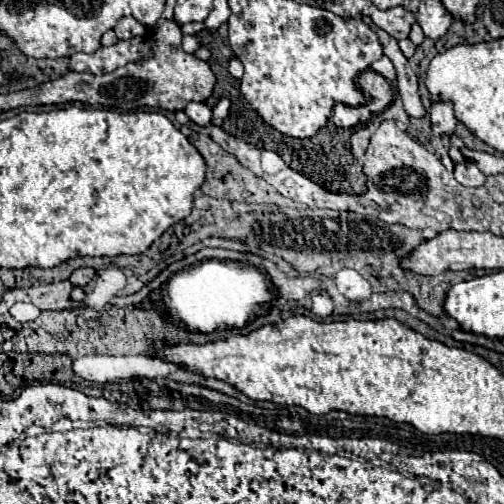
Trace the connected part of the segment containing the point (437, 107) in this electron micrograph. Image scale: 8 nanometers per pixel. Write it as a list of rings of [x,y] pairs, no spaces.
[[[435,103],[429,111],[429,119],[431,119],[431,133],[435,137],[445,137],[445,135],[449,137],[457,127],[451,103]]]

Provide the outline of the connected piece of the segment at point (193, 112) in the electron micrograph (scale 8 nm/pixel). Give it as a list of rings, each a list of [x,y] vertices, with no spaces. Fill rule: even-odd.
[[[189,103],[185,113],[189,115],[189,119],[201,127],[207,127],[213,123],[213,117],[211,117],[211,109],[205,105],[205,103]]]

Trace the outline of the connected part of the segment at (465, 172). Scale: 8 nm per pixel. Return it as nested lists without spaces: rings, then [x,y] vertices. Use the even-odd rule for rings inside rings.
[[[463,161],[459,165],[455,165],[455,171],[453,171],[455,179],[465,185],[465,187],[481,187],[485,183],[485,175],[477,169],[475,163],[471,161]]]

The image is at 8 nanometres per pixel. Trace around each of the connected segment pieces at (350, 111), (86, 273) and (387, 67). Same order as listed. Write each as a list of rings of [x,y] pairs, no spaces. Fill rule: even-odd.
[[[337,103],[333,107],[333,123],[337,127],[355,127],[359,123],[365,123],[369,121],[375,113],[379,111],[371,111],[371,109],[355,109],[355,107],[349,107],[349,105],[343,105],[343,103]]]
[[[83,267],[83,269],[73,271],[73,275],[71,275],[71,279],[69,279],[69,281],[71,281],[75,287],[85,287],[93,277],[95,277],[95,269]]]
[[[381,57],[379,61],[375,61],[375,63],[371,65],[371,69],[373,69],[375,73],[383,75],[387,81],[395,81],[395,69],[393,69],[393,63],[391,63],[389,57]]]

